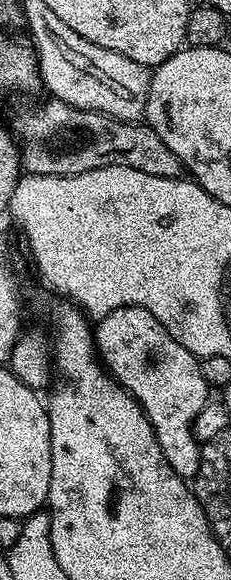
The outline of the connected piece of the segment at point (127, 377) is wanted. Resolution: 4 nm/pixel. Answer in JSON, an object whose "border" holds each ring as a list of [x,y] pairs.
{"border":[[[113,309],[94,324],[93,330],[95,349],[103,366],[149,417],[165,461],[183,479],[194,480],[199,473],[201,444],[195,440],[193,421],[209,402],[209,388],[205,377],[201,377],[197,356],[175,340],[149,309]]]}

